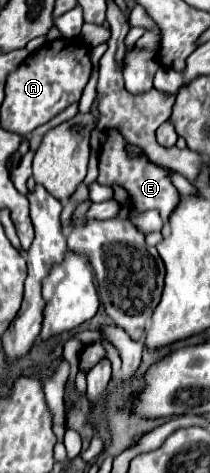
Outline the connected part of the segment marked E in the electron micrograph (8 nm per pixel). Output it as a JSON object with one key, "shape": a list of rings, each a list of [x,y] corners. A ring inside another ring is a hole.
{"shape":[[[106,130],[106,140],[100,146],[100,156],[98,156],[98,182],[104,186],[120,186],[128,192],[130,208],[136,212],[146,212],[146,210],[158,210],[160,218],[166,222],[168,216],[172,216],[172,210],[180,204],[180,192],[172,184],[172,170],[152,162],[148,154],[130,154],[130,144],[124,136],[120,136],[120,130]]]}

